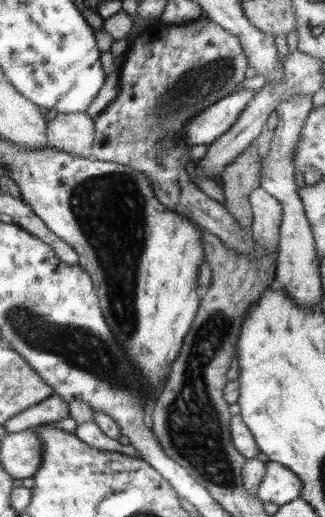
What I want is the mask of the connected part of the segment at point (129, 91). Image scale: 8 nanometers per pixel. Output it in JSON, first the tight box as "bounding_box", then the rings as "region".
{"bounding_box":[89,19,257,255],"region":[[[209,19],[206,25],[200,26],[195,21],[170,25],[158,20],[149,25],[128,45],[119,71],[120,93],[94,120],[96,134],[89,155],[95,160],[120,163],[136,173],[142,173],[149,179],[155,196],[166,207],[186,216],[202,231],[212,233],[240,255],[249,255],[257,247],[252,231],[242,229],[224,204],[210,198],[190,179],[188,165],[193,162],[190,158],[191,145],[182,141],[182,132],[184,126],[204,109],[235,93],[238,84],[245,78],[248,66],[241,41],[215,21]]]}

